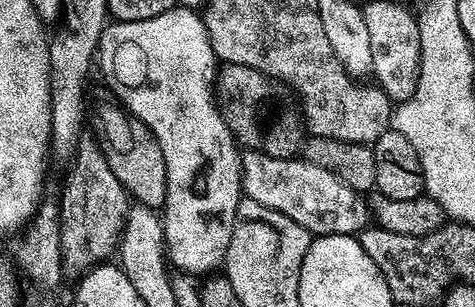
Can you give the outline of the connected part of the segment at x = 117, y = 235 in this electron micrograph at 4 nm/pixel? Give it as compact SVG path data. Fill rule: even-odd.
M81 139L71 168L64 202L60 204L62 275L78 278L87 270L107 263L113 257L110 255L119 251L132 200L120 178L112 174L112 166L108 166L108 158L104 158L97 140Z

